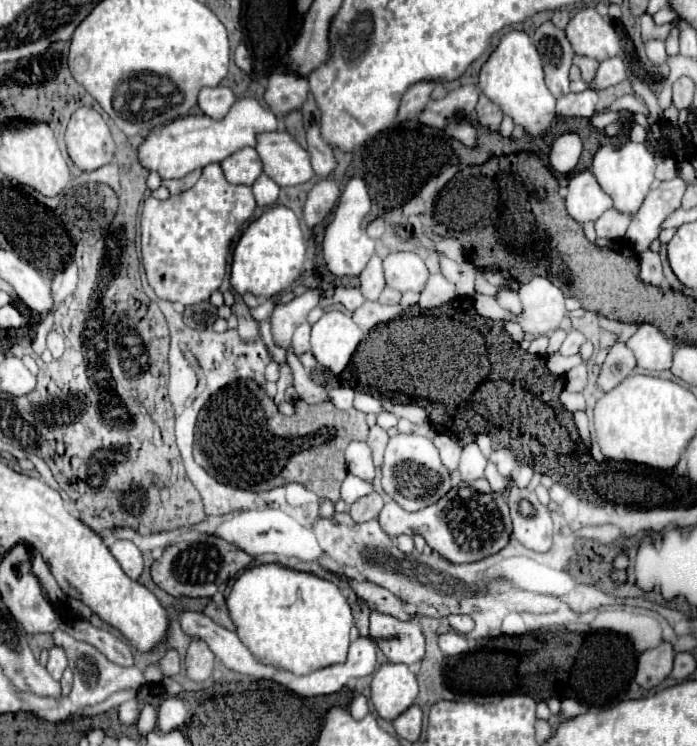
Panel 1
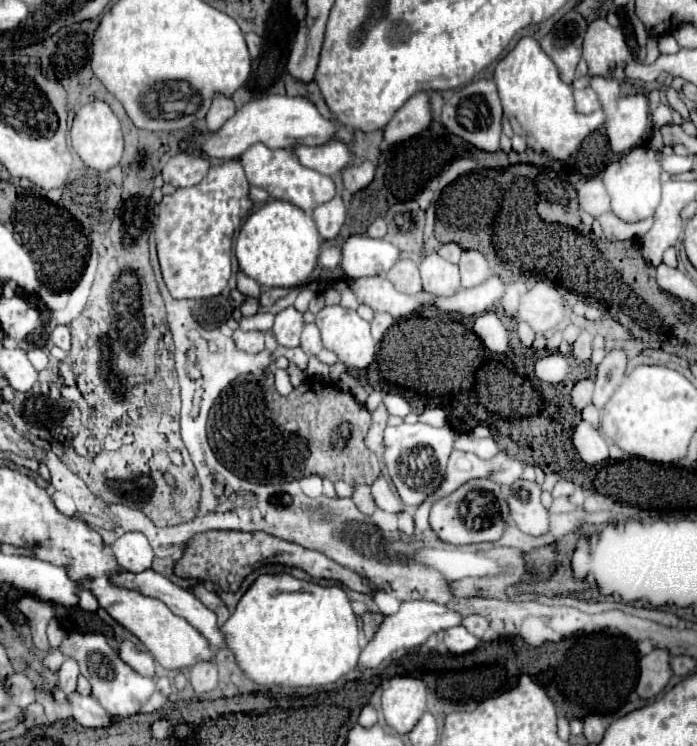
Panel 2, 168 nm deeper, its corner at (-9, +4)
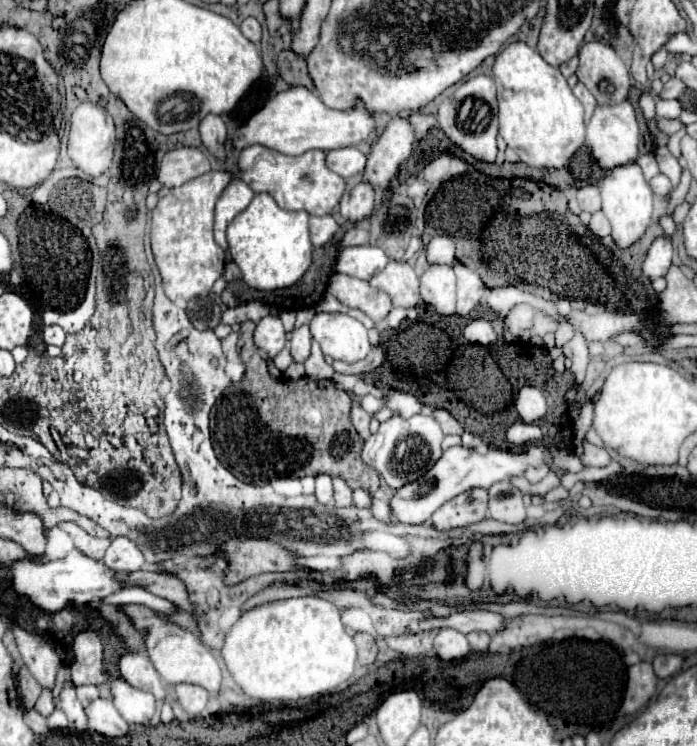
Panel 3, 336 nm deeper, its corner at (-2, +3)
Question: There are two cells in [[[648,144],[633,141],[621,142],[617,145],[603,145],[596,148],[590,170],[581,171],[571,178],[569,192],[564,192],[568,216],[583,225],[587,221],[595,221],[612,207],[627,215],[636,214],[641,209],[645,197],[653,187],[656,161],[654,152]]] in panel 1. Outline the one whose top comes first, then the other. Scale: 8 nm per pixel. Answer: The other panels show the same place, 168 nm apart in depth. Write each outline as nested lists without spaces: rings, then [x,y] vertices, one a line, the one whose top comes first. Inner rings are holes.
[[[633,141],[621,142],[617,145],[603,145],[596,148],[590,172],[595,176],[597,183],[608,197],[611,197],[612,208],[627,215],[636,214],[641,209],[645,197],[653,187],[656,161],[654,152],[648,144]]]
[[[590,170],[581,171],[569,182],[569,192],[564,192],[568,216],[583,225],[587,221],[595,221],[612,207],[611,197],[603,193]]]

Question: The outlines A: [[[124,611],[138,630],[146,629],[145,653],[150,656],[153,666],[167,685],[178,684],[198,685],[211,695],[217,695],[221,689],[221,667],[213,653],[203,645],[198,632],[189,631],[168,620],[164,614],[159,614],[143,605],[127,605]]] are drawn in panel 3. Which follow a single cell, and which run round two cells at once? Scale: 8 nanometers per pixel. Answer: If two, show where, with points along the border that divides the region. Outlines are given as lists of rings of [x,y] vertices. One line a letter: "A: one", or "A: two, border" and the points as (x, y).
A: one

